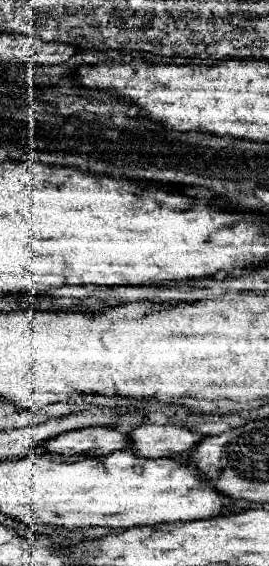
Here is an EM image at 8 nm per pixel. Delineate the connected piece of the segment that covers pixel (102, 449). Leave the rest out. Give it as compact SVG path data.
M91 427L61 433L43 443L43 449L57 455L107 455L117 449L127 449L127 435L109 427Z

